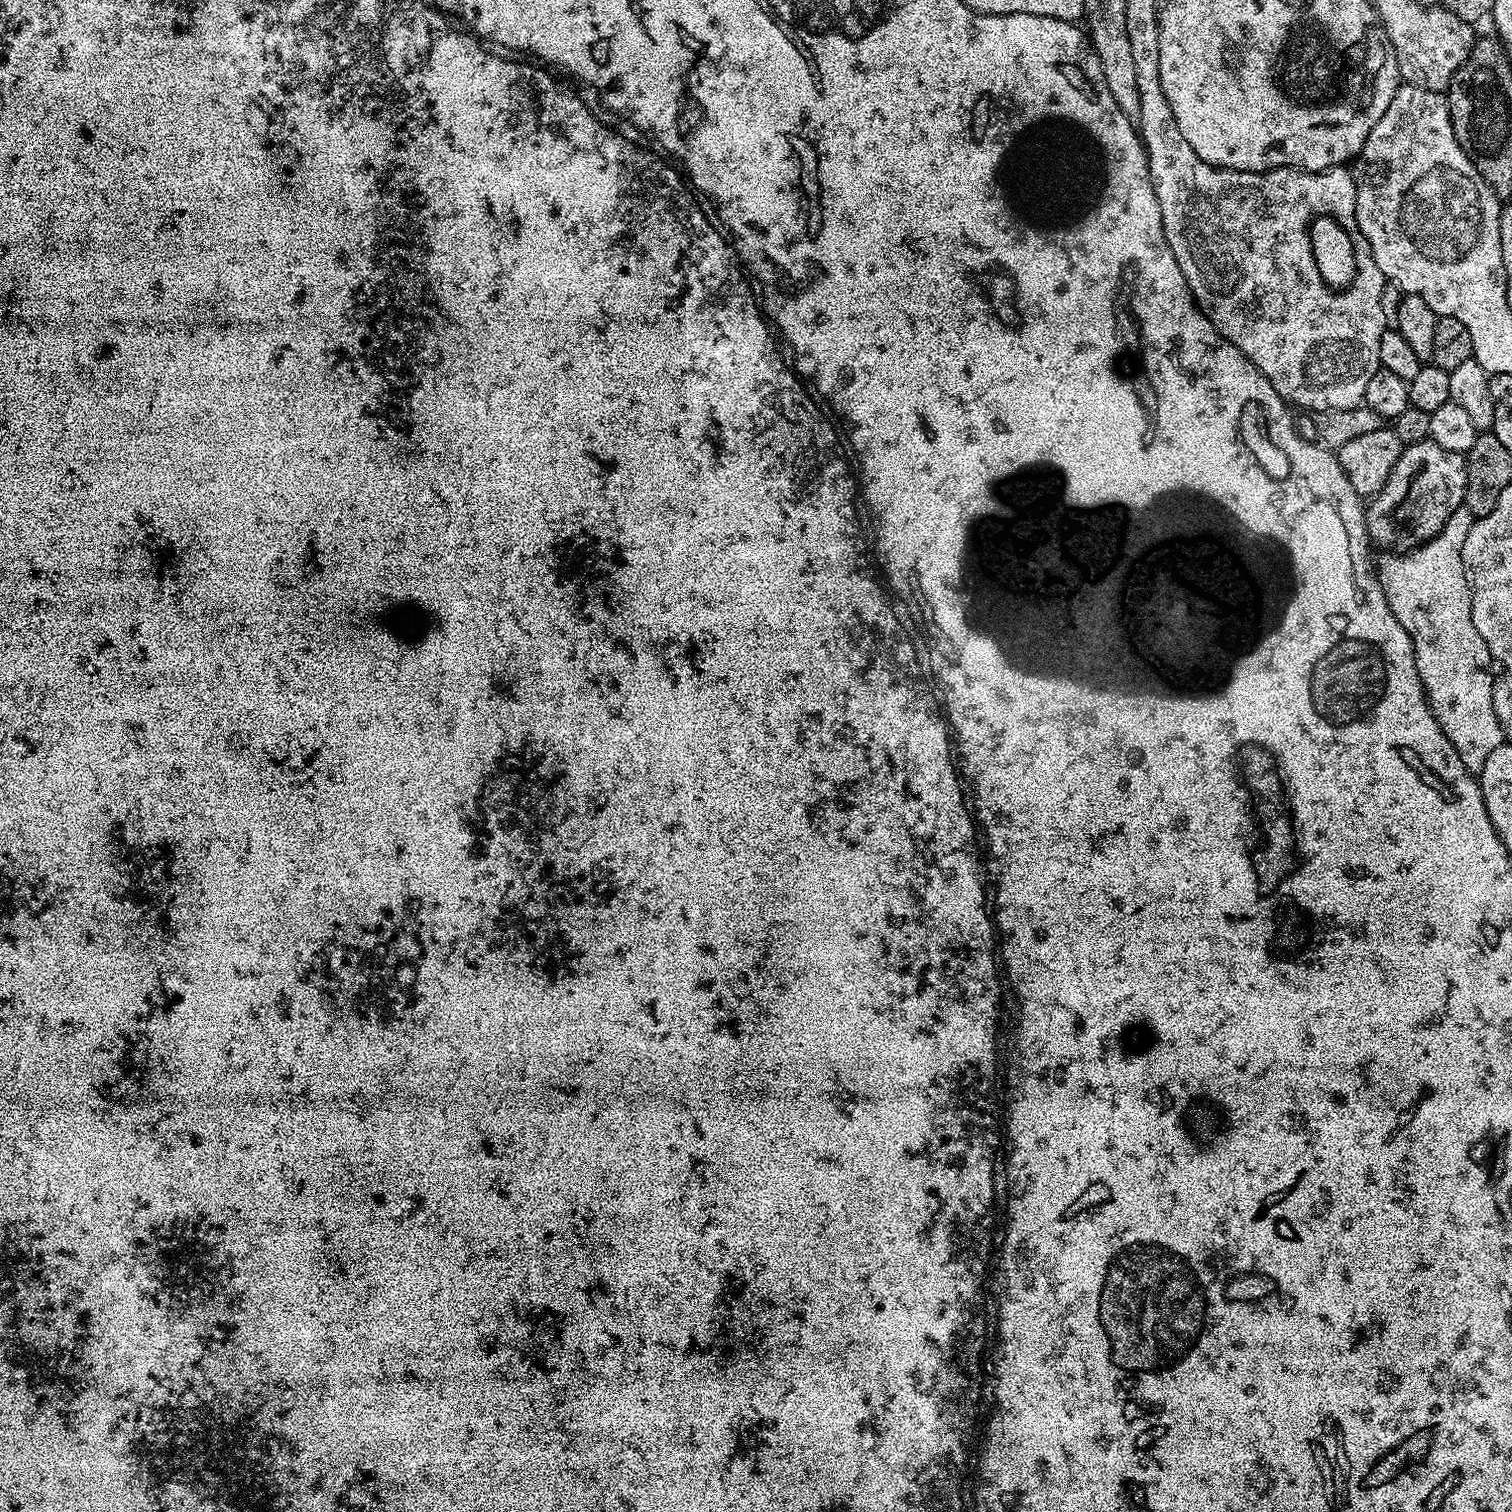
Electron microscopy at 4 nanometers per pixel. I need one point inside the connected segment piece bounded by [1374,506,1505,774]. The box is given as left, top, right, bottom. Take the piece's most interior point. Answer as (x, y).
(1428, 589)

